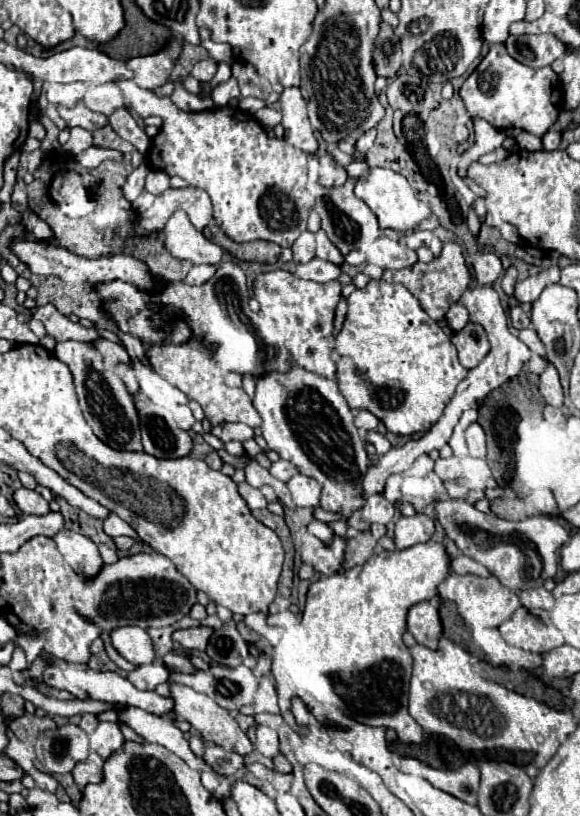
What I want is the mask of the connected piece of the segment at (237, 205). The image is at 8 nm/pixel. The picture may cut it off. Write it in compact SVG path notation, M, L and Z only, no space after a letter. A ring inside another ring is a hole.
M120 81L122 93L126 101L138 115L152 115L152 101L162 105L162 127L158 135L152 137L152 147L146 155L152 169L160 169L170 177L178 175L188 185L204 189L214 205L214 221L216 225L232 239L232 241L254 241L264 239L272 241L280 247L290 247L296 237L306 231L308 215L314 207L314 197L306 191L306 153L288 145L284 139L268 137L266 129L250 115L238 111L236 107L216 107L210 111L188 113L170 103L170 97L158 97L154 91L140 89L134 81Z

